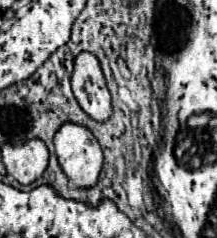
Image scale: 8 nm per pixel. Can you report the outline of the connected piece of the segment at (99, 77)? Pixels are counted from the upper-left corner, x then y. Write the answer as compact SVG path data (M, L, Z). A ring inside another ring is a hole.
M81 51L75 57L71 87L73 87L75 99L79 101L81 109L89 117L93 117L99 123L111 117L111 95L109 95L99 59L93 53Z

